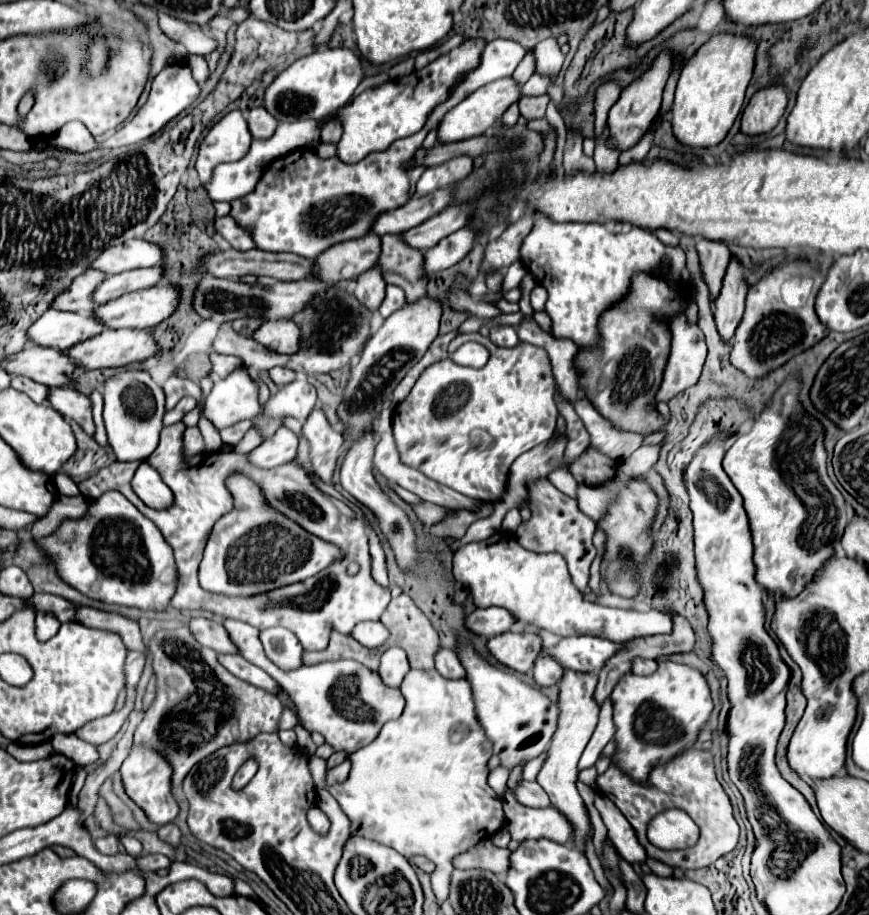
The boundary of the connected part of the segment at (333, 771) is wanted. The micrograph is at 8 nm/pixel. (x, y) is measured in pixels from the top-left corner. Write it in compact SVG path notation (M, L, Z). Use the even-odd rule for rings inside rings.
M344 760L342 764L330 768L330 770L328 770L328 786L344 782L346 776L348 776L348 770L350 770L350 762L348 762L348 760Z

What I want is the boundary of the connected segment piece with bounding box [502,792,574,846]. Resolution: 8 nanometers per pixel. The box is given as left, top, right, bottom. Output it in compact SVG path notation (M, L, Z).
M508 792L502 798L502 802L506 814L506 830L512 834L512 840L522 842L548 838L552 842L572 846L574 826L570 826L570 820L554 806L546 808L518 806L518 802L514 802L512 792Z

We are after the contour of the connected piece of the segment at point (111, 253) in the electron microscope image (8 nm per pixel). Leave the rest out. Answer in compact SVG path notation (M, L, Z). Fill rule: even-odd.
M126 240L118 246L102 250L102 254L90 264L90 268L104 274L120 274L136 268L150 268L158 264L158 250L144 240Z

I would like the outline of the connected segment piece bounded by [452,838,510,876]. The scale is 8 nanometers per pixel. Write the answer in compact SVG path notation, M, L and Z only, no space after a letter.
M486 838L478 846L474 846L474 850L458 854L452 860L452 866L462 868L462 870L482 868L482 870L490 870L498 876L504 876L510 868L510 850L508 848L498 848Z

